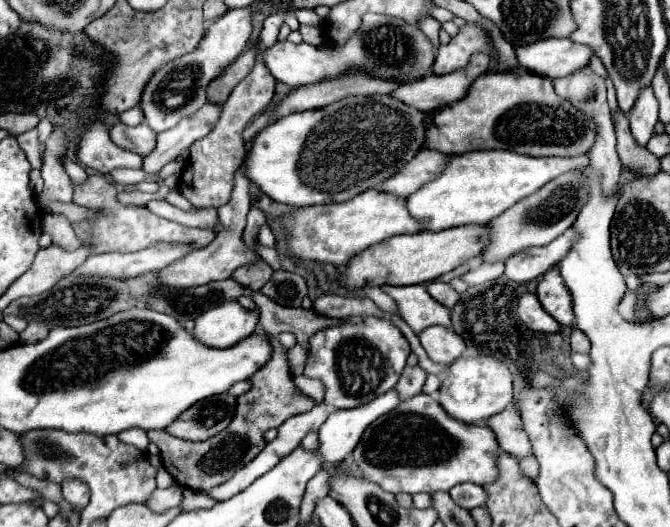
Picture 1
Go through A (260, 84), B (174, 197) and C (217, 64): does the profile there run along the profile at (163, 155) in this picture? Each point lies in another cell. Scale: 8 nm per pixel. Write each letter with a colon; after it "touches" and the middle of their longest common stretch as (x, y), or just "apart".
A: touches (210, 130)
B: apart
C: touches (182, 119)

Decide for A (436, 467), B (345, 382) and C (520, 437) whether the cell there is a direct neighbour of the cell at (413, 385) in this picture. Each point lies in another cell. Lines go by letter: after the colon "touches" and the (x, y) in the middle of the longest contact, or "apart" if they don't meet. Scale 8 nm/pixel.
A: touches (412, 396)
B: touches (399, 377)
C: apart

